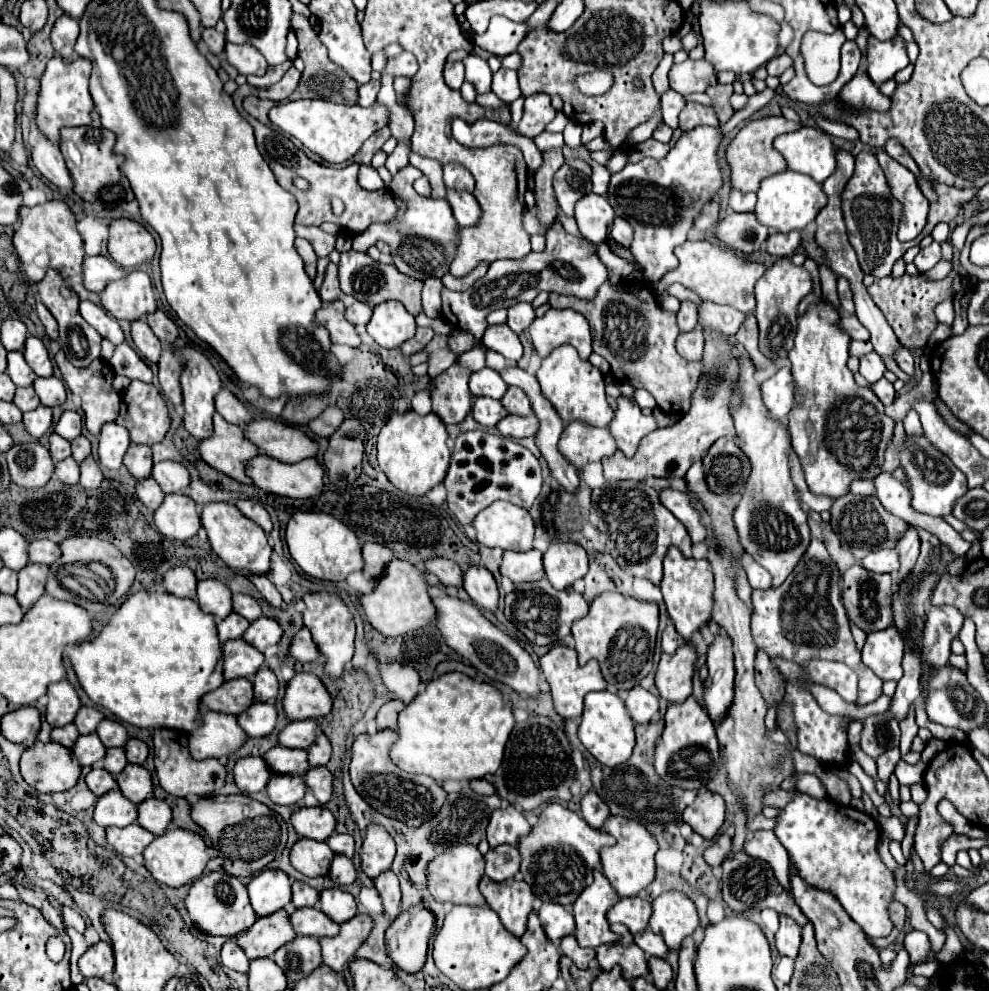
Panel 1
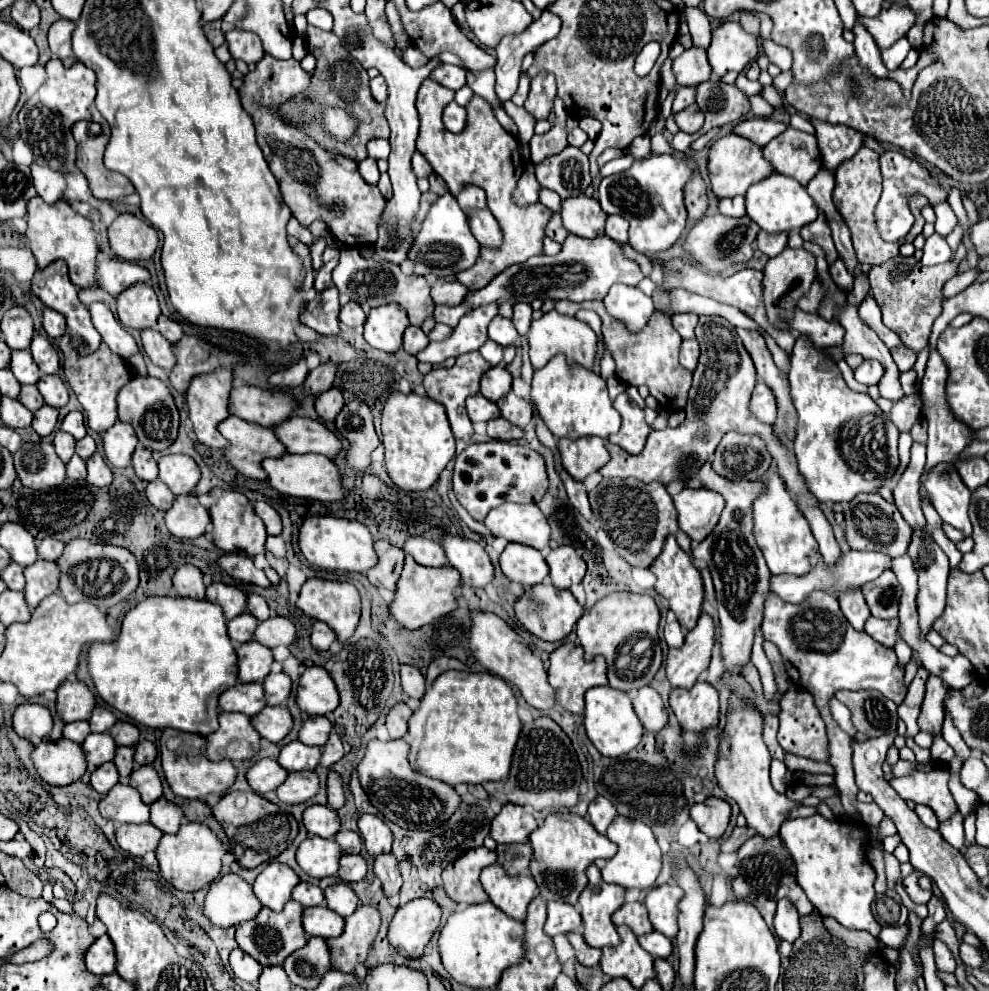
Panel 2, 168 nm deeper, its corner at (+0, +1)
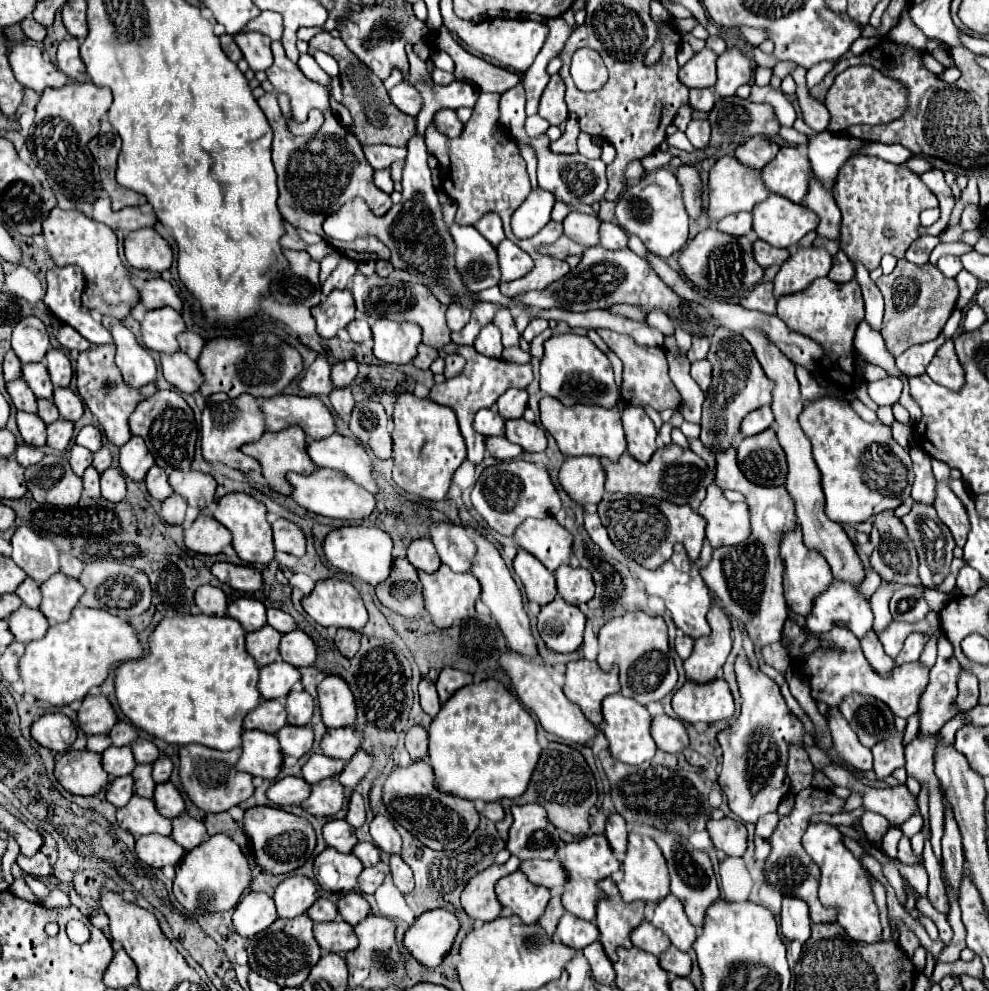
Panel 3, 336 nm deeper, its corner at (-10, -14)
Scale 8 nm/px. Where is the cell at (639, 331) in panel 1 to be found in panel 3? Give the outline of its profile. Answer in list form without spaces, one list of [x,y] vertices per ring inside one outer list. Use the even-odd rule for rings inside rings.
[[[597,329],[599,335],[603,337],[603,341],[607,343],[607,347],[611,351],[617,353],[617,357],[623,361],[623,383],[621,383],[621,395],[623,401],[629,405],[649,405],[655,411],[663,411],[663,409],[673,409],[679,407],[681,403],[681,395],[675,389],[673,381],[669,379],[669,367],[667,367],[667,357],[663,347],[641,347],[633,341],[633,337],[629,335],[621,335],[609,329]]]

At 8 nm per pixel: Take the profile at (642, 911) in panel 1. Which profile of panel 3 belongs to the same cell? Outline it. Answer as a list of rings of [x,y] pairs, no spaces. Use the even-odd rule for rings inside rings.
[[[643,921],[631,933],[631,941],[633,941],[633,945],[637,949],[643,949],[643,951],[647,951],[651,955],[661,955],[671,945],[669,937],[661,929],[657,929],[655,925],[651,925],[649,921]]]

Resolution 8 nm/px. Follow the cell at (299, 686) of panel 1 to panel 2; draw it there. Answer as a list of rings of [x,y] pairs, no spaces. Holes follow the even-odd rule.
[[[319,666],[307,668],[299,678],[295,702],[305,714],[331,714],[339,706],[339,694],[329,672]]]

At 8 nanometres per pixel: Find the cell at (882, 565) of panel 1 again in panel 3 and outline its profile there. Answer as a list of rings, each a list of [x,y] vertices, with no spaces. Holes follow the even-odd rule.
[[[833,581],[829,585],[829,589],[815,599],[813,603],[813,611],[807,617],[807,629],[813,633],[827,633],[831,631],[835,625],[845,625],[851,629],[851,633],[857,639],[863,639],[871,627],[873,627],[873,613],[871,613],[871,605],[867,601],[867,597],[859,595],[859,587],[857,585],[847,585],[841,581]]]

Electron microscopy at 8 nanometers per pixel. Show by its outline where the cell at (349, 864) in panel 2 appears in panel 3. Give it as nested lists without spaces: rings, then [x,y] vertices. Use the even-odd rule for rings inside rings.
[[[369,867],[369,869],[363,869],[361,875],[359,875],[359,885],[357,889],[361,893],[375,893],[375,889],[385,881],[385,873],[379,869],[379,867]]]

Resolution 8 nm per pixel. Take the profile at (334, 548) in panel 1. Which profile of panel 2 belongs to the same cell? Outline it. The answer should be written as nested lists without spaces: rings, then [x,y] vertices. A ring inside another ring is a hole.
[[[307,516],[299,526],[299,552],[305,560],[321,570],[341,572],[367,572],[377,564],[373,540],[367,528],[359,522],[335,518],[335,516]]]

